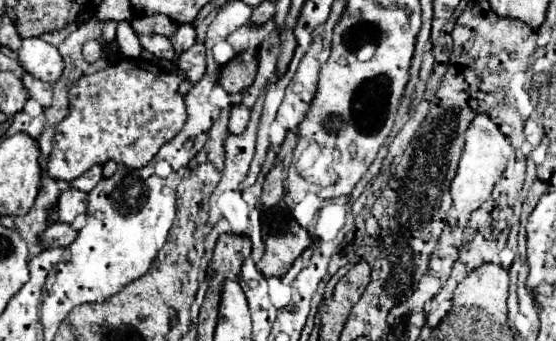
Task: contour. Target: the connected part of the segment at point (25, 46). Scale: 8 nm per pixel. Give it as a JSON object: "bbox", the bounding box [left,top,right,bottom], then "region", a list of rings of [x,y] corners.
{"bbox":[17,37,65,83],"region":[[[41,37],[23,39],[17,61],[21,65],[21,71],[27,71],[47,83],[55,83],[65,69],[63,57],[59,55],[57,47],[45,43]]]}

